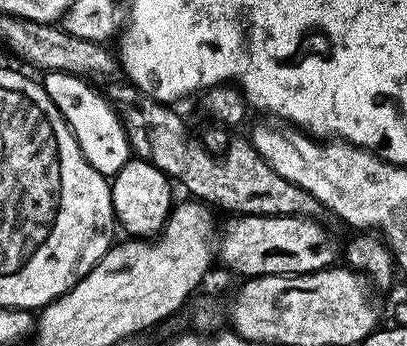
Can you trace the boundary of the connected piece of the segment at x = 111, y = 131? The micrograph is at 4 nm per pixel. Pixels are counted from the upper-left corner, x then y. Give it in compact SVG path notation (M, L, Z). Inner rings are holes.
M47 72L40 80L42 88L52 98L56 110L66 119L84 158L102 176L113 178L131 160L130 142L122 119L114 111L114 105L101 91L94 89L91 81L83 80L67 72Z

